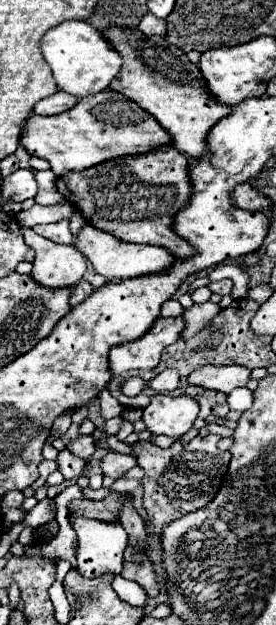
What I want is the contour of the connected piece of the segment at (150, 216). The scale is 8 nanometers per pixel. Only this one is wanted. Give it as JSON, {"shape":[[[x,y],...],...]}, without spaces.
{"shape":[[[174,145],[140,157],[120,157],[86,171],[70,171],[56,179],[58,191],[84,219],[120,241],[158,245],[174,257],[188,257],[194,249],[172,231],[172,219],[190,197],[188,159]]]}

